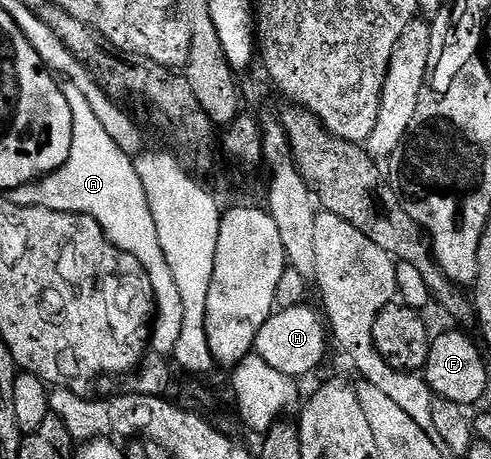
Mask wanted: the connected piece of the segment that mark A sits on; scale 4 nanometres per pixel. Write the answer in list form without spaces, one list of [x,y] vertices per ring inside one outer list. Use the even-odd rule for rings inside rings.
[[[64,82],[62,88],[65,101],[69,101],[69,109],[73,113],[73,141],[69,157],[65,165],[43,176],[37,185],[22,188],[22,202],[50,211],[68,211],[74,215],[93,217],[112,245],[139,259],[139,264],[151,278],[154,310],[157,317],[159,315],[159,320],[156,318],[153,323],[153,347],[158,354],[170,356],[175,350],[177,337],[181,337],[185,308],[181,305],[181,289],[177,289],[177,281],[173,281],[173,269],[169,269],[161,241],[157,241],[157,225],[153,221],[141,177],[137,177],[133,160],[117,149],[109,133],[105,133],[104,127],[97,122],[89,97],[85,97],[85,93],[72,83]]]

